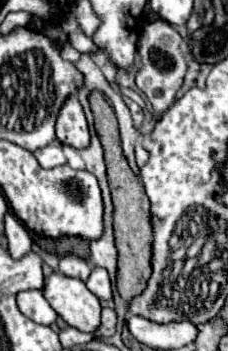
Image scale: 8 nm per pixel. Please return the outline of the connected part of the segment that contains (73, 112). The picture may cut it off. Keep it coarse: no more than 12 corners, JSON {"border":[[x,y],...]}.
{"border":[[77,97],[57,117],[63,145],[89,147],[89,127]]}

